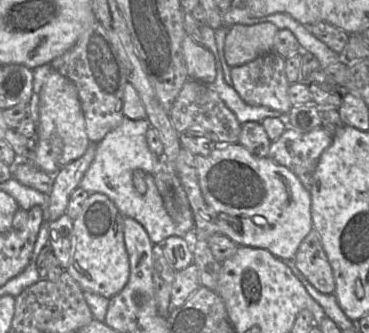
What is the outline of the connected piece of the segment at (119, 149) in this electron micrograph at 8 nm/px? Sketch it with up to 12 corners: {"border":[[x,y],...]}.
{"border":[[123,118],[97,144],[80,187],[106,195],[153,244],[184,239],[160,193],[141,196],[133,173],[166,169],[146,141],[147,119]]}

